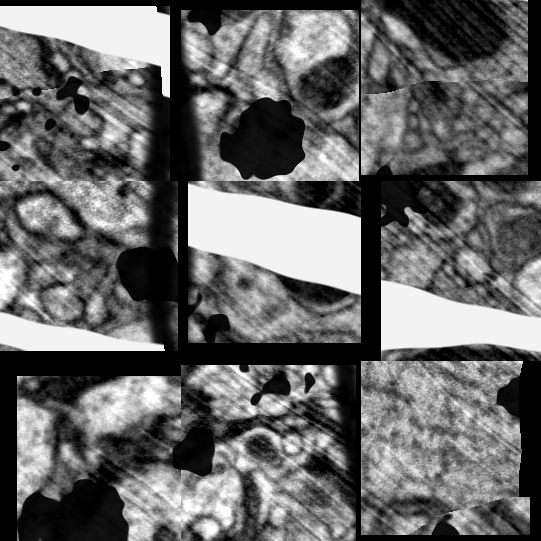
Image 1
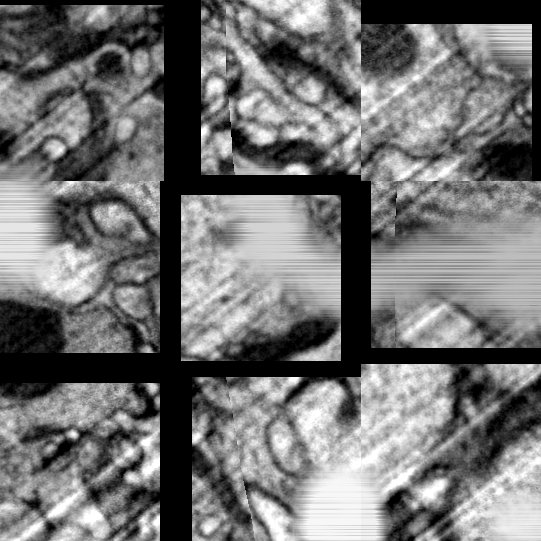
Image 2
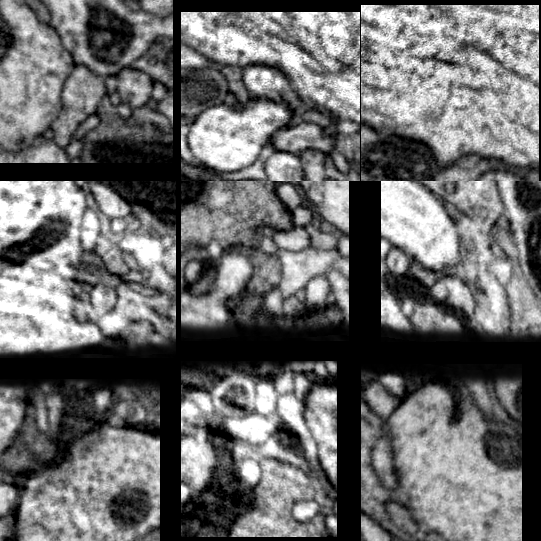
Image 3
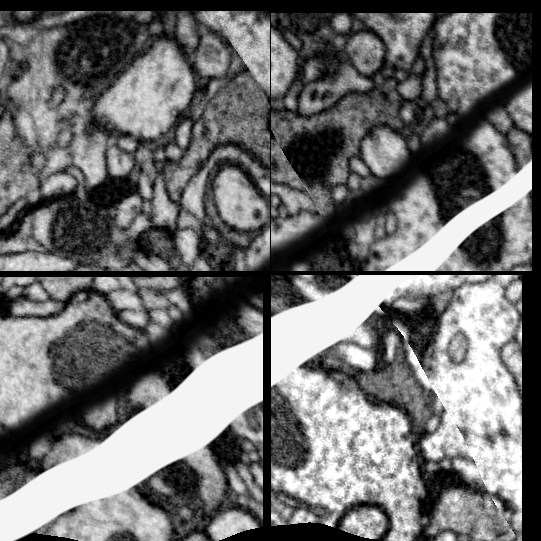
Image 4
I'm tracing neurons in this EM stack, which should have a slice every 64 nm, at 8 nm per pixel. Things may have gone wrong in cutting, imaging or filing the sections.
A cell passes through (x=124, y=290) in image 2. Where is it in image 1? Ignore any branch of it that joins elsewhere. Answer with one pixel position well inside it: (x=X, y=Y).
(x=63, y=303)

